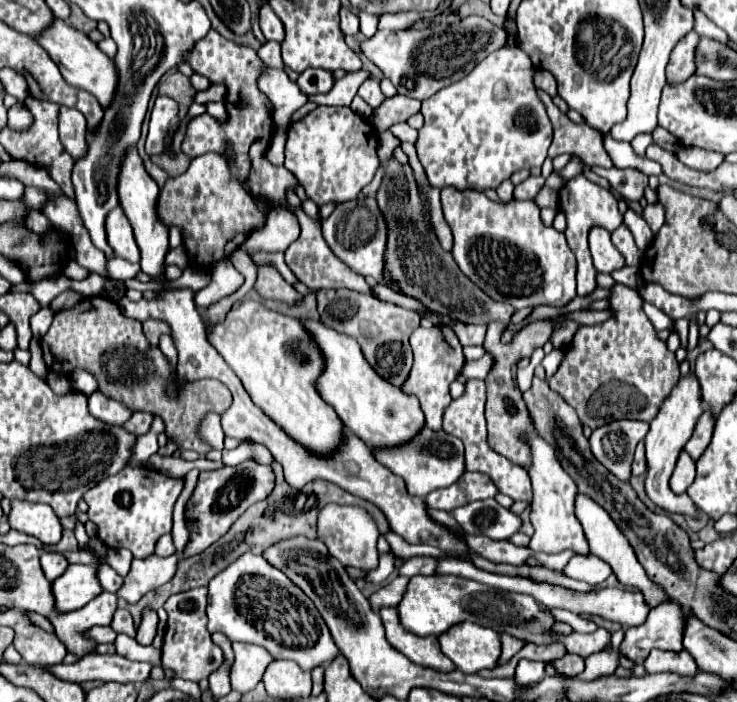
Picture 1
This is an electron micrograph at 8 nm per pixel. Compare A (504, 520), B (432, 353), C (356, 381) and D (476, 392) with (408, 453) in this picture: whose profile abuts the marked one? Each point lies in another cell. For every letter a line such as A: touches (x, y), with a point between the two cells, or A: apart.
A: apart
B: touches (432, 428)
C: touches (401, 443)
D: touches (462, 445)

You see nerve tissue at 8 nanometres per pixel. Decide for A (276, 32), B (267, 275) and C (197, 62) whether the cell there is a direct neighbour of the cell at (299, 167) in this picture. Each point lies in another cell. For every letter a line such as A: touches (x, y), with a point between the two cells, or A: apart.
A: apart
B: apart
C: touches (292, 173)

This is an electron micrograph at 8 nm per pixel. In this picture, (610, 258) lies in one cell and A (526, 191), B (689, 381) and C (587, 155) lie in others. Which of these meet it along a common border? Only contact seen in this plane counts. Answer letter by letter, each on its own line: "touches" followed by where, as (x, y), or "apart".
A: apart
B: apart
C: apart

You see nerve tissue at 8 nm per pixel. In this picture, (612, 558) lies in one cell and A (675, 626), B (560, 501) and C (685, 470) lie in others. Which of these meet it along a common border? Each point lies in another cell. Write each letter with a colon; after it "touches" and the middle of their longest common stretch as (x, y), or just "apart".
A: touches (661, 603)
B: touches (580, 524)
C: apart

